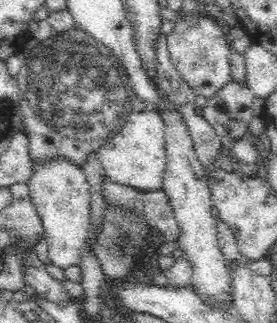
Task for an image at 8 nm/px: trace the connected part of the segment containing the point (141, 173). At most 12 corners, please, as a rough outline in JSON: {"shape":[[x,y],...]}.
{"shape":[[132,110],[96,152],[104,175],[160,190],[167,164],[159,112]]}

